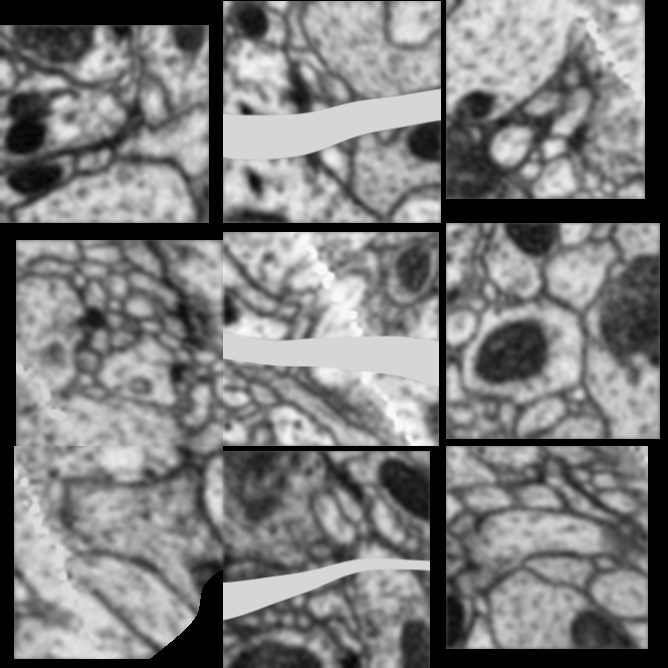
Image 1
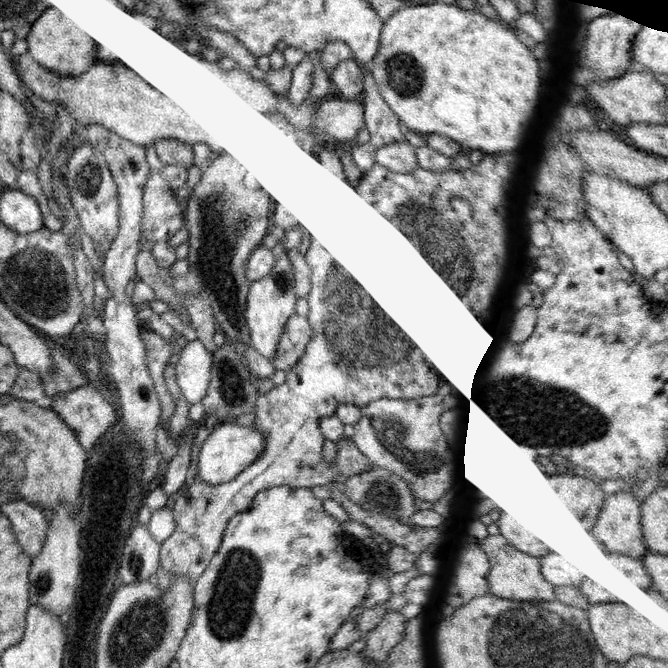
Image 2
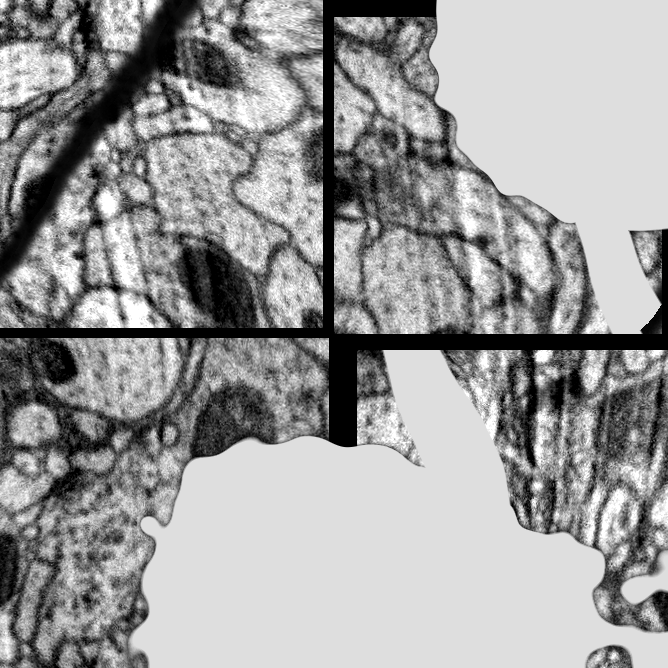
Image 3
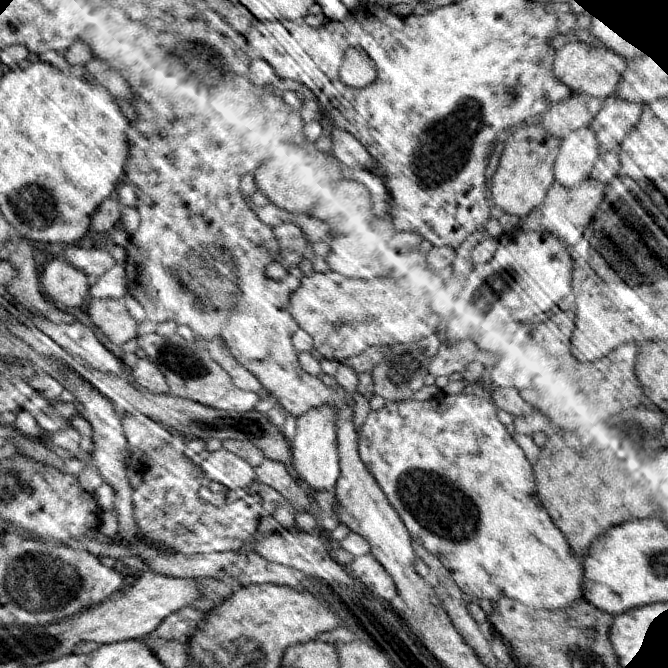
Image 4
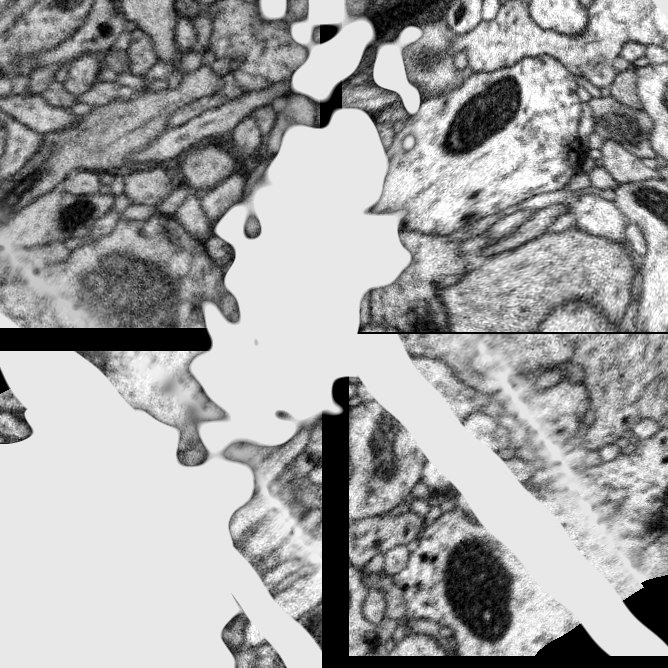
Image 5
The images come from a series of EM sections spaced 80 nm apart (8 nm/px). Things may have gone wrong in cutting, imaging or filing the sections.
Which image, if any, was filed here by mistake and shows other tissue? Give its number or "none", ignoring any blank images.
none

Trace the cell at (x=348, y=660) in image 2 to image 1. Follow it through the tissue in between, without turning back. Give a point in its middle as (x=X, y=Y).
(x=433, y=152)

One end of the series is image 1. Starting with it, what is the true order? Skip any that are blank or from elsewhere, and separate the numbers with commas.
1, 3, 4, 5, 2

